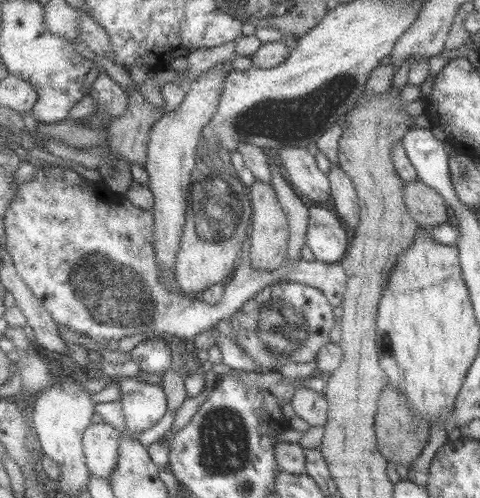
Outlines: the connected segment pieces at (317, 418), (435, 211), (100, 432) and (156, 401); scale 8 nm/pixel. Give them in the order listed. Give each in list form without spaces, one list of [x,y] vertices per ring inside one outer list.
[[[295,387],[289,403],[296,416],[310,427],[325,427],[329,418],[329,409],[331,409],[327,394]]]
[[[423,181],[406,182],[405,202],[420,226],[433,228],[451,220],[447,200]]]
[[[92,423],[84,435],[84,452],[93,476],[109,480],[120,460],[122,432],[108,423]]]
[[[139,376],[118,379],[122,392],[122,410],[126,431],[131,439],[153,428],[169,410],[169,400],[159,379],[143,379]]]

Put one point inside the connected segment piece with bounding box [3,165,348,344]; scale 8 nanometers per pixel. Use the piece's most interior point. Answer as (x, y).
(88, 253)

